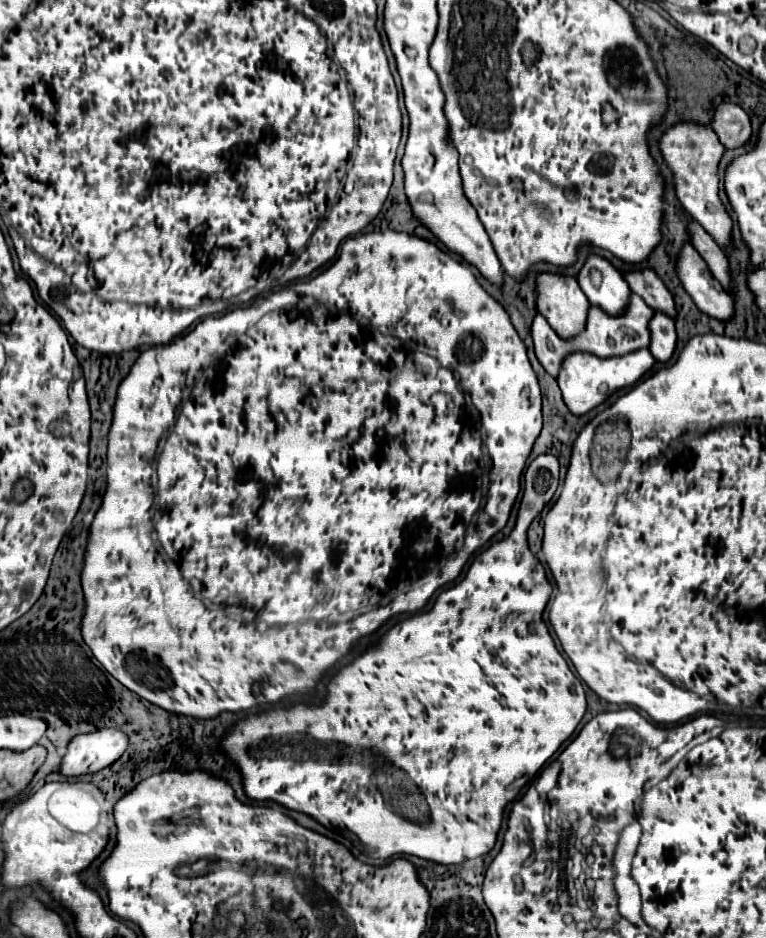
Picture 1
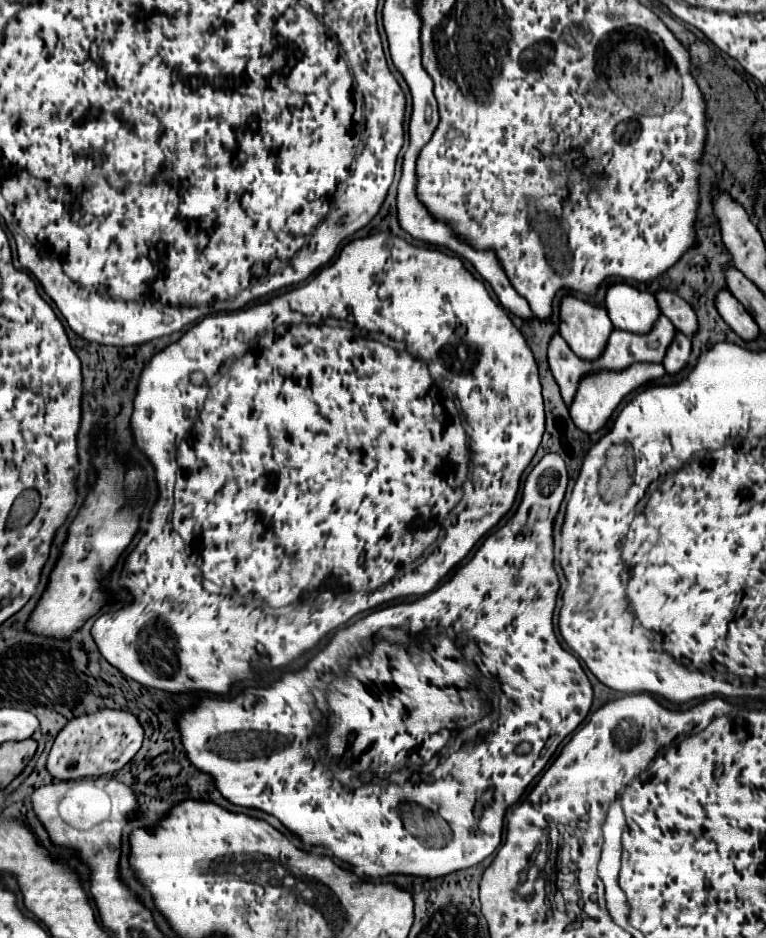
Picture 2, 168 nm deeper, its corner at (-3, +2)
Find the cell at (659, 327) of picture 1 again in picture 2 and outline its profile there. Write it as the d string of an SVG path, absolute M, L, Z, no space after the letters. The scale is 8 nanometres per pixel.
M675 331L675 337L663 359L663 367L667 369L667 373L677 373L679 369L683 369L685 363L689 361L689 353L691 353L691 339Z

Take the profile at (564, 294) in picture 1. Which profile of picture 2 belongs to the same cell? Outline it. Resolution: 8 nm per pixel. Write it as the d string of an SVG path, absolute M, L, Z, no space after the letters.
M571 293L559 303L559 333L583 359L597 359L607 343L613 325L601 305L583 301Z

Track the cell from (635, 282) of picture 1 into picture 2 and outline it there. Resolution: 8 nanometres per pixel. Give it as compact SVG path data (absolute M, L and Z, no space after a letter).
M655 291L653 295L659 301L661 313L675 325L675 329L679 329L687 337L691 337L697 331L697 317L691 305L687 305L687 301L667 291Z

